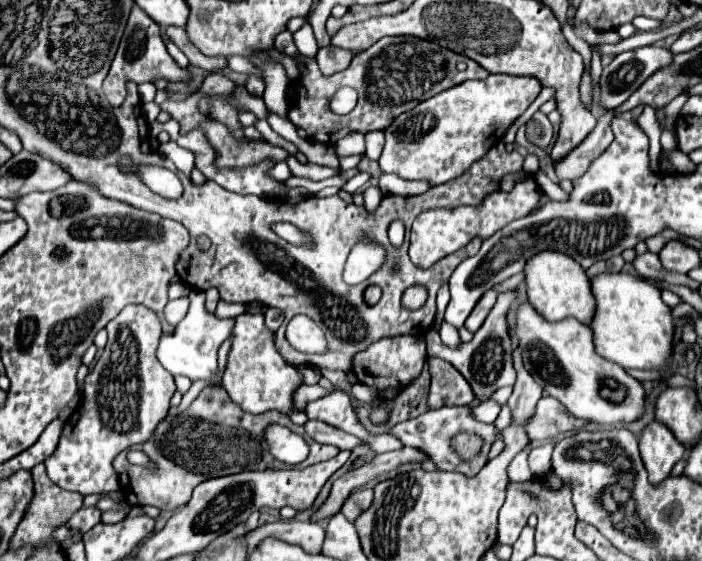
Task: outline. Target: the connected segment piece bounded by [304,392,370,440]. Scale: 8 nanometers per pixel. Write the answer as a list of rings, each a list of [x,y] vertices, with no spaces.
[[[333,392],[326,396],[326,398],[320,398],[320,400],[312,400],[310,404],[306,404],[304,408],[306,416],[308,418],[314,418],[314,420],[322,420],[330,426],[336,426],[348,434],[354,434],[358,438],[366,438],[368,440],[368,432],[364,430],[364,426],[358,422],[354,410],[352,410],[352,402],[350,398],[344,394],[344,392]]]

